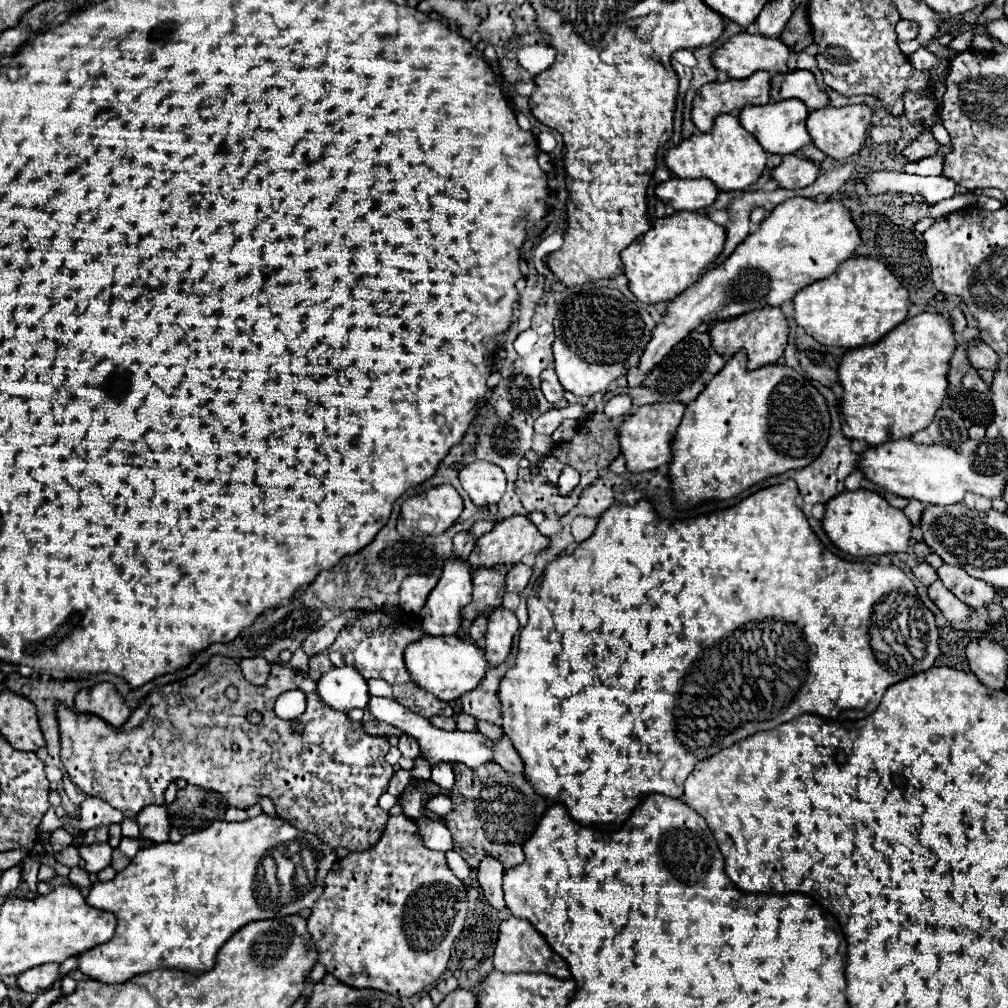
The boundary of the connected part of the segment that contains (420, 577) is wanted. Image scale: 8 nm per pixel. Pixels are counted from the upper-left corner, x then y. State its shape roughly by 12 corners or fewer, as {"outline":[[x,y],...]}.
{"outline":[[430,574],[404,578],[400,608],[418,616],[438,580]]}

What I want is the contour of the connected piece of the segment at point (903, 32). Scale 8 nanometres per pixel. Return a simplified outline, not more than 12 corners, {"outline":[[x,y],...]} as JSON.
{"outline":[[900,20],[896,34],[900,42],[916,38],[914,22]]}

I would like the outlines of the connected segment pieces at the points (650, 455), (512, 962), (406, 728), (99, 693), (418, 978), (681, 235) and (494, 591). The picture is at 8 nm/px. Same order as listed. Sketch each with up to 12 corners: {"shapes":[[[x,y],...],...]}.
{"shapes":[[[680,402],[642,406],[620,426],[626,468],[668,464]],[[504,920],[500,972],[572,978],[566,960],[528,920]],[[370,696],[368,712],[418,740],[436,762],[480,768],[494,742],[480,732],[444,732],[394,698]],[[110,682],[80,690],[74,708],[120,728],[132,712]],[[418,824],[328,872],[308,930],[326,972],[436,984],[468,888]],[[698,212],[656,220],[622,250],[632,294],[674,300],[724,248]],[[506,566],[472,572],[472,602],[462,618],[502,606]]]}

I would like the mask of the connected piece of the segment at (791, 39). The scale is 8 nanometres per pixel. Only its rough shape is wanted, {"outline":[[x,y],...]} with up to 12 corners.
{"outline":[[806,4],[794,10],[780,40],[794,52],[814,42]]}

